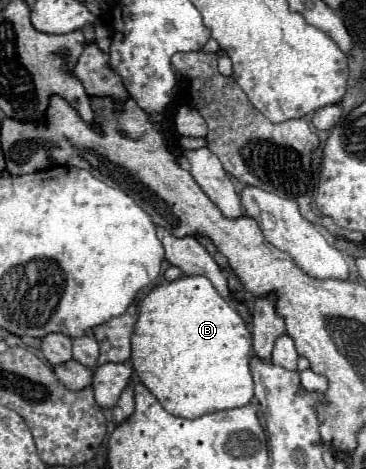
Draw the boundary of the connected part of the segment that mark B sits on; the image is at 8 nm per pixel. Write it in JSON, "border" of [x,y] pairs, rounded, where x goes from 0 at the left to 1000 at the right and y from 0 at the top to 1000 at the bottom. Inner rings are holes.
{"border":[[[495,588],[473,601],[434,606],[380,648],[380,678],[358,716],[358,776],[374,806],[473,887],[544,891],[571,878],[680,861],[691,853],[680,759],[686,708],[675,691],[560,588]]]}

